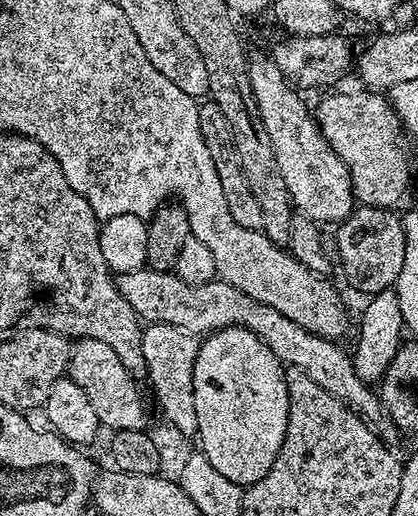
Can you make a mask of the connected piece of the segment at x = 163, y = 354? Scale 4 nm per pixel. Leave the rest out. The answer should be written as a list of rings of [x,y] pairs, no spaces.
[[[149,324],[142,333],[142,348],[146,362],[148,383],[154,386],[162,415],[182,435],[197,436],[196,397],[194,396],[194,366],[198,356],[199,340],[176,325]]]

